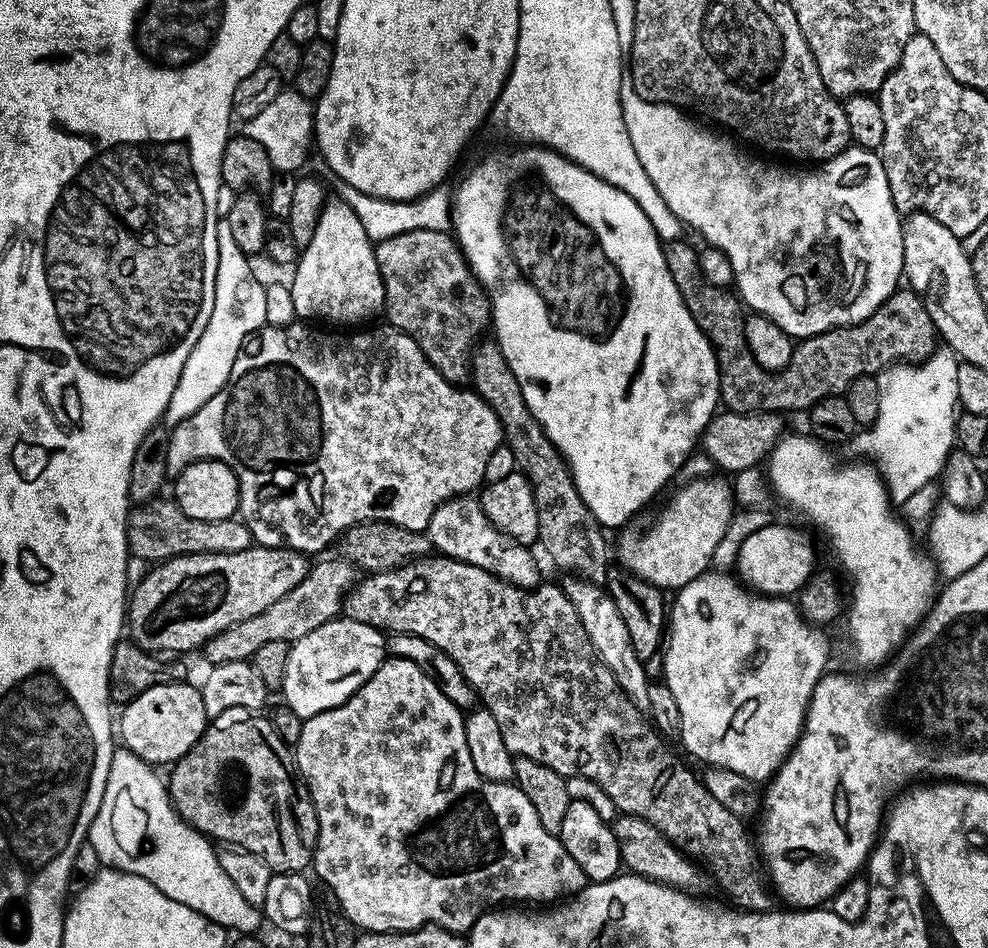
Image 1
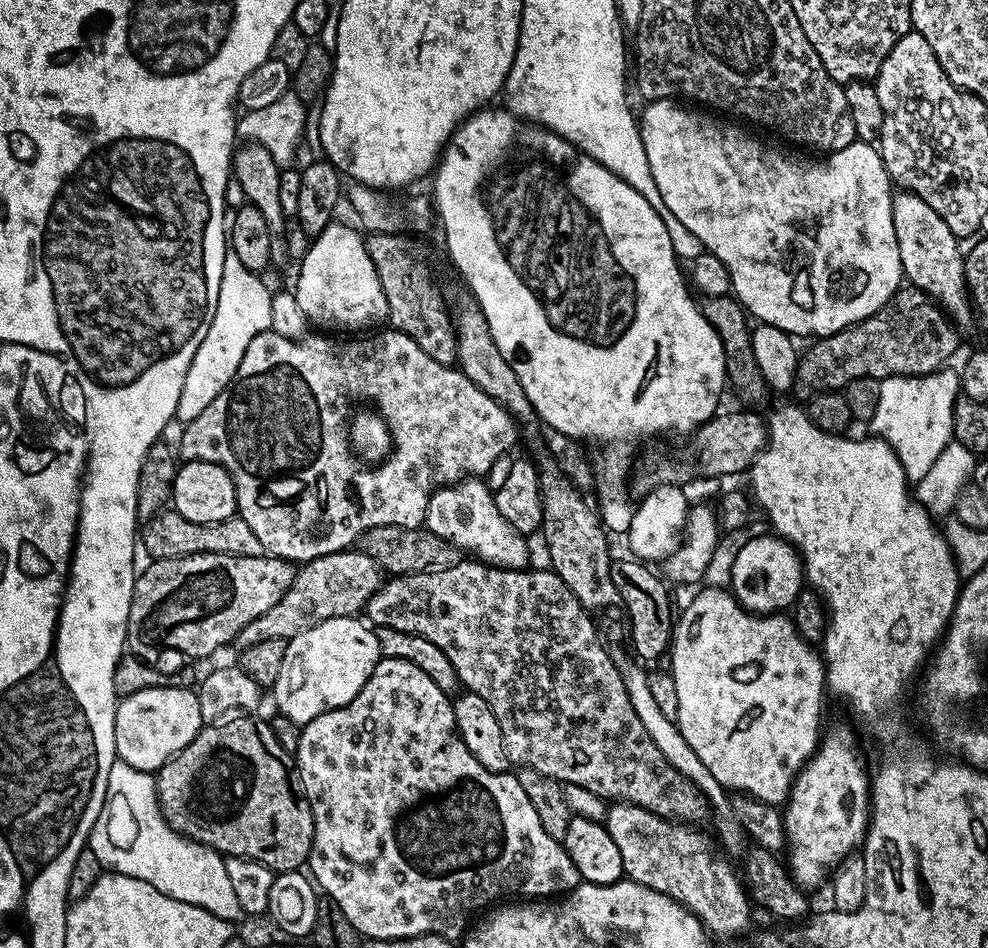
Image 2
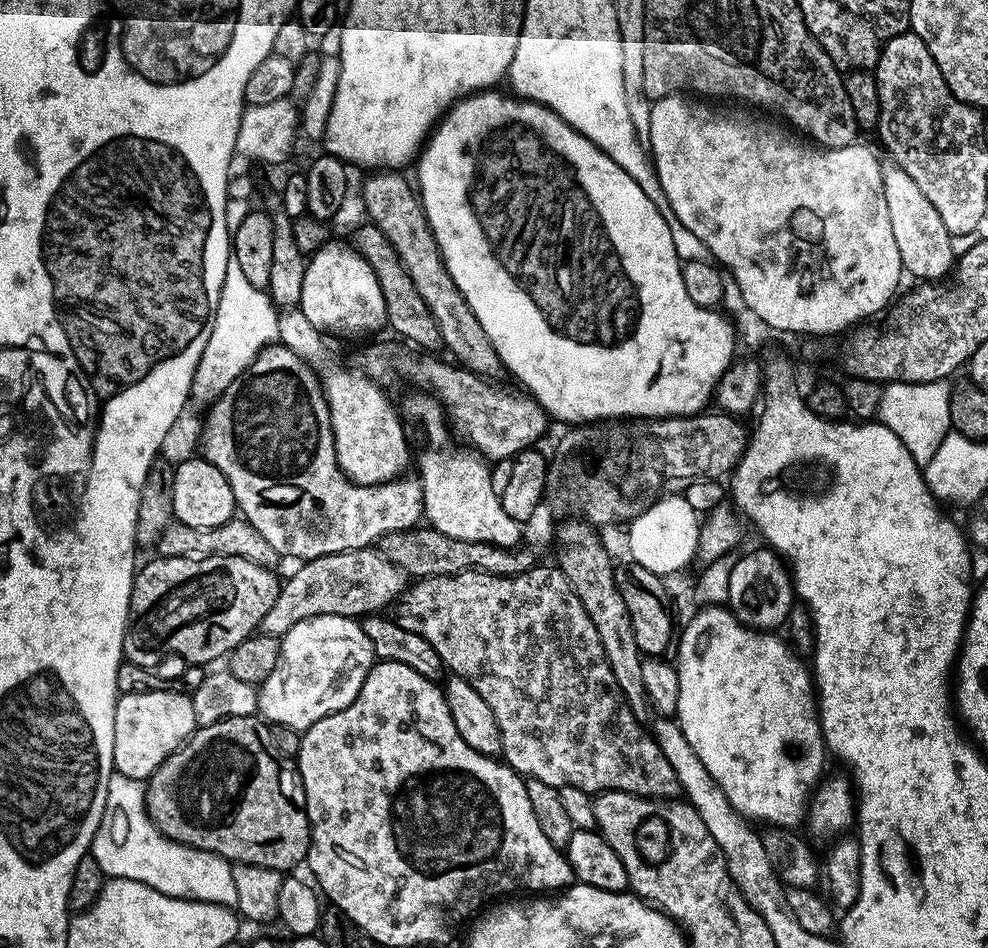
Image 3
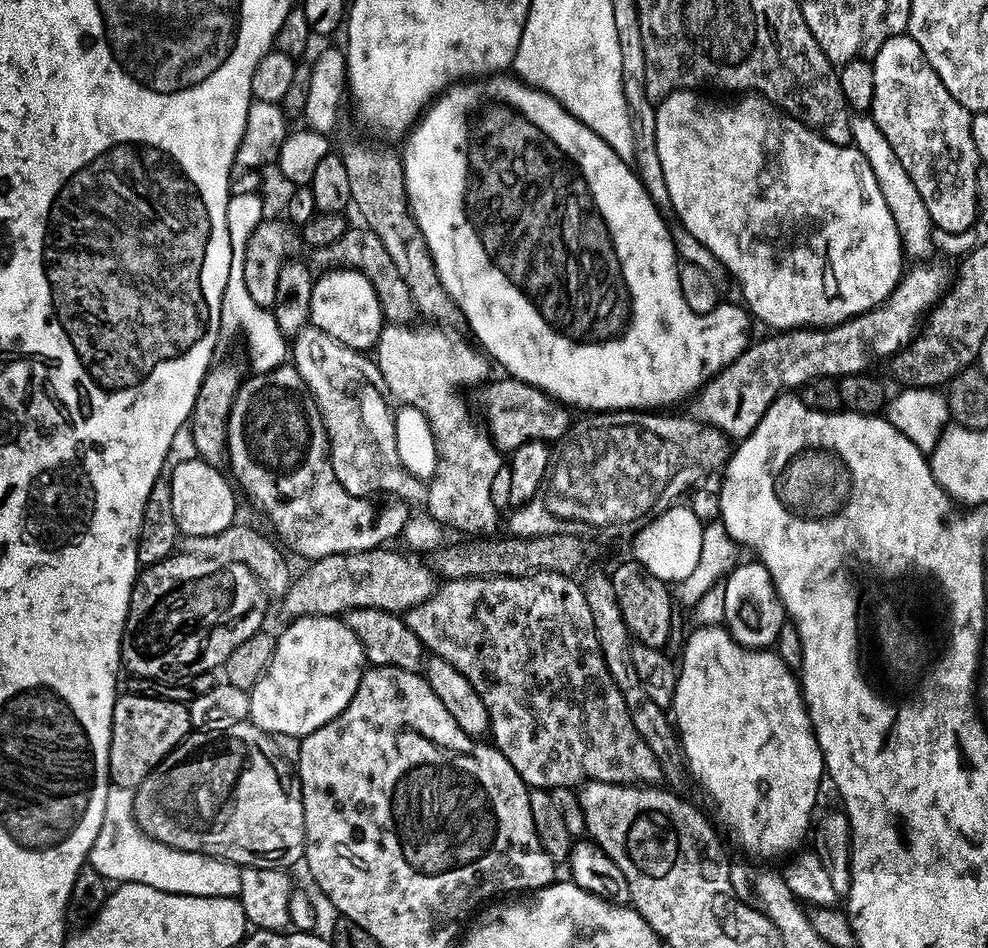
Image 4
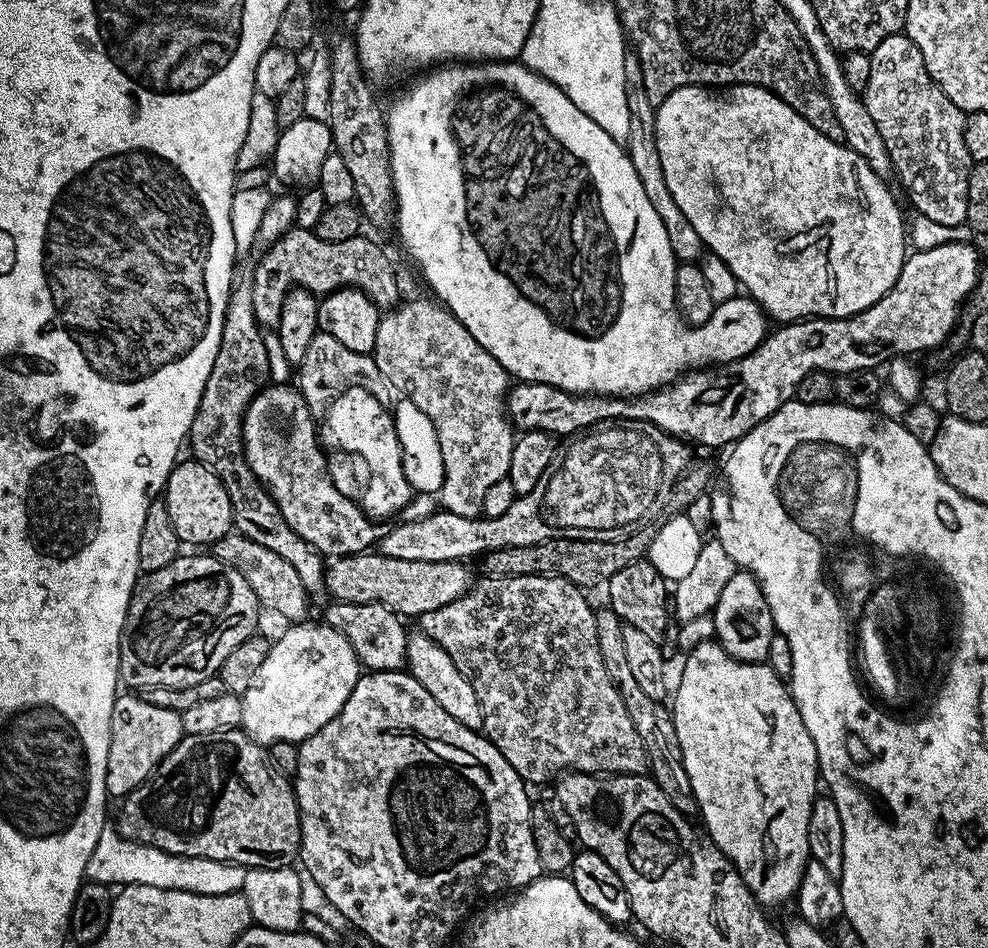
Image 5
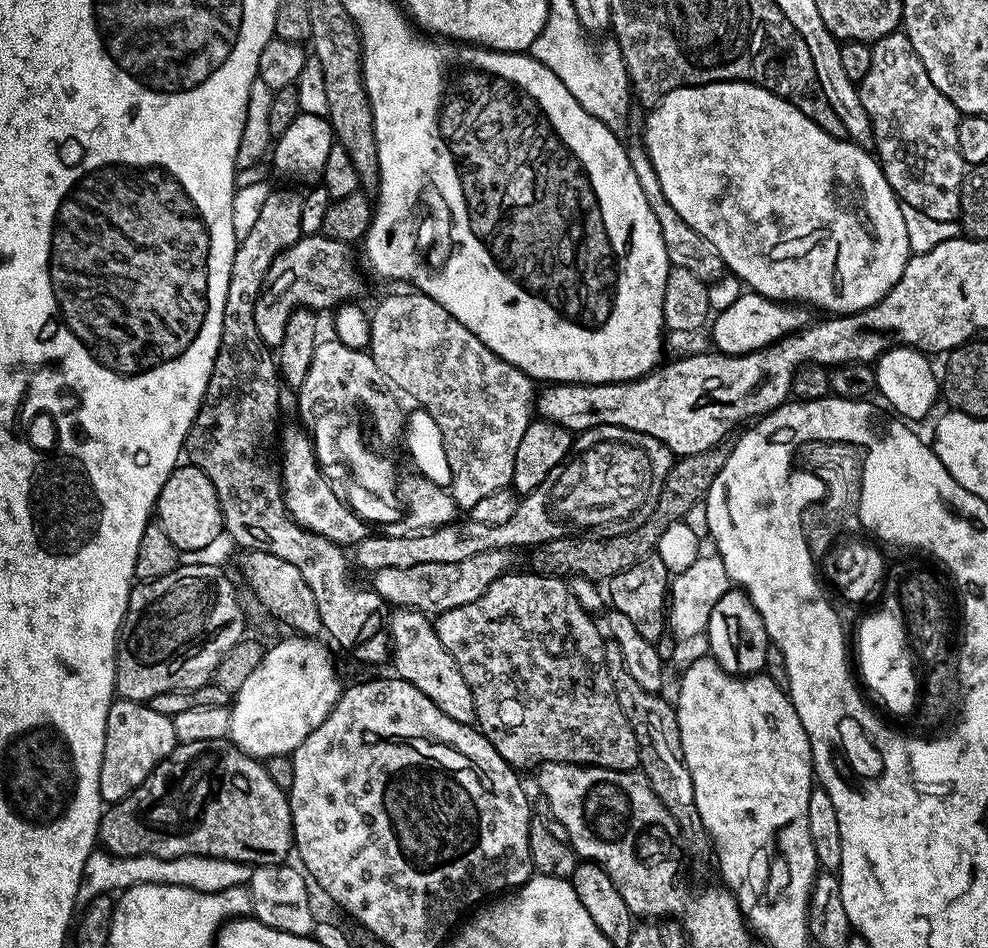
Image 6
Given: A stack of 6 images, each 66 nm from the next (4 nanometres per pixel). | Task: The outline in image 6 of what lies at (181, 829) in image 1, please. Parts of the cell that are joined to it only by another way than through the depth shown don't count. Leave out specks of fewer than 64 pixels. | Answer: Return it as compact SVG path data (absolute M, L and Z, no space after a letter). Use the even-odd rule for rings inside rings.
M94 850L86 858L76 903L83 906L95 896L133 888L136 884L173 884L199 892L217 892L247 885L251 879L252 868L237 860L219 860L213 856L180 856L177 860L159 860L153 856L113 856L107 850Z

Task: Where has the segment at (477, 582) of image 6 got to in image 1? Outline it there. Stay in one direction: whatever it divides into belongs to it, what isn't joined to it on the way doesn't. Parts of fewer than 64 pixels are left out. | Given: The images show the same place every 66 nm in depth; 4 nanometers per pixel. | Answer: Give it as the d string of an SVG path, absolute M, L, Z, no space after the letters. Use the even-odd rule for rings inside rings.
M343 558L336 560L324 560L321 564L313 563L308 569L306 578L290 590L274 606L262 610L262 614L254 614L254 618L246 618L234 626L227 628L222 634L210 638L202 649L202 655L209 661L209 665L215 666L226 662L238 662L239 660L251 661L252 655L266 646L266 642L282 642L297 640L310 630L318 630L326 622L337 619L344 607L344 598L352 591L358 580L358 570Z

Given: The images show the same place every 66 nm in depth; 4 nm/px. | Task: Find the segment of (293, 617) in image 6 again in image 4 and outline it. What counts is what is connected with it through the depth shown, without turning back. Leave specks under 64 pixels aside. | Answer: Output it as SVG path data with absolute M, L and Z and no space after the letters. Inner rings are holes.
M234 522L219 534L206 534L205 536L186 536L182 540L182 548L187 555L197 556L203 560L214 560L217 564L241 564L256 576L256 581L264 587L265 593L272 598L283 598L288 592L294 579L294 571L288 565L289 557L275 544L267 540L256 529L248 524Z

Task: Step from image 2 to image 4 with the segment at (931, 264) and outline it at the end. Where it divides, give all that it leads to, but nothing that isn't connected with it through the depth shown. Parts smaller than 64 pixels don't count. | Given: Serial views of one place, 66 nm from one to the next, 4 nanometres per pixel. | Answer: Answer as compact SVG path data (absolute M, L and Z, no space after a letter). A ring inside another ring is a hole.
M856 114L850 122L852 135L851 147L857 148L870 162L870 170L874 170L874 178L878 182L878 190L882 190L882 198L886 198L886 206L890 206L890 214L894 214L894 222L898 226L900 246L909 257L928 258L934 252L934 225L926 210L926 202L922 202L922 194L918 194L918 186L906 174L906 166L898 162L898 154L894 154L894 146L886 142L886 134L878 130L871 115Z

